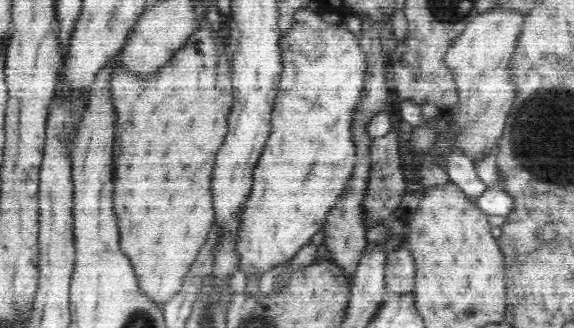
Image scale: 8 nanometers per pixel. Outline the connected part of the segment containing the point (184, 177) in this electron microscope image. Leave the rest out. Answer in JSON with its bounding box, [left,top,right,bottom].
[108,21,233,303]

